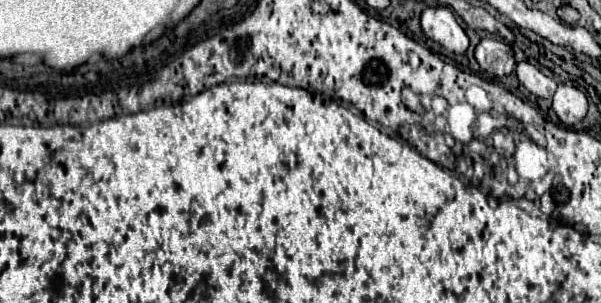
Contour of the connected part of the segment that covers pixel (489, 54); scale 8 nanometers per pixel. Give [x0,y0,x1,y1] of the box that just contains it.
[474,38,516,78]

